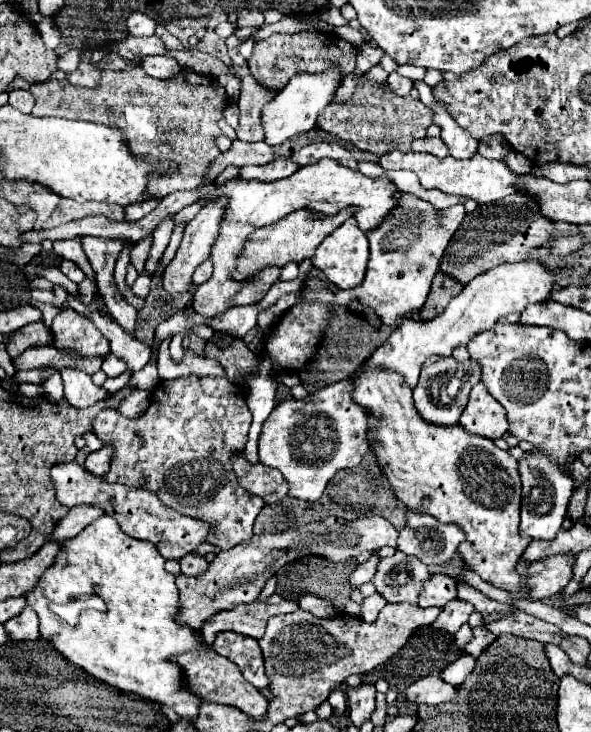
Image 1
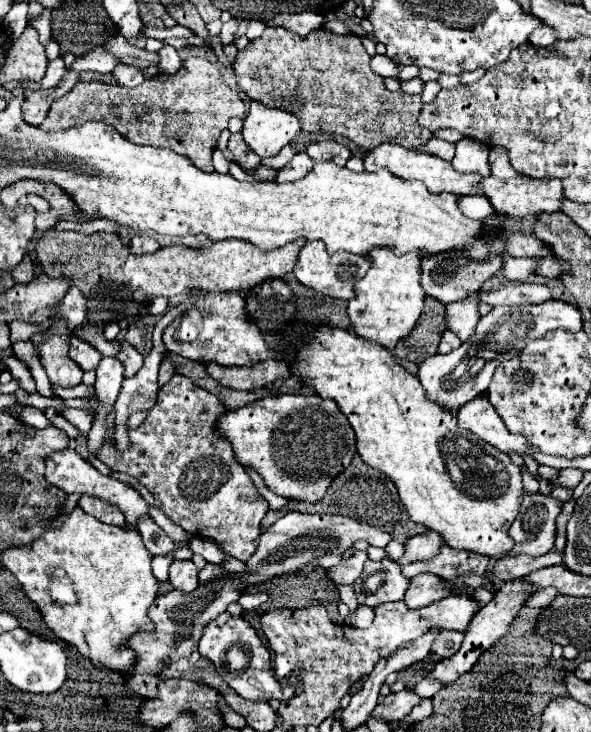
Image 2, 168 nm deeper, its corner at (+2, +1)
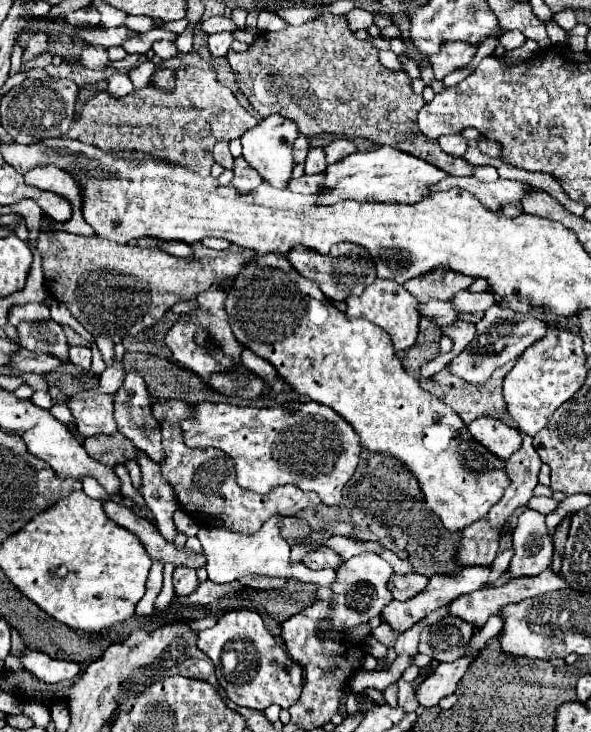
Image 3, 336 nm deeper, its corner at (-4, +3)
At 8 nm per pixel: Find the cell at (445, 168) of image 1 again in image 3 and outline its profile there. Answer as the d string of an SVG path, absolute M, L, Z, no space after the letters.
M380 147L370 153L352 153L338 163L328 165L322 181L322 189L326 197L340 195L340 199L354 199L360 203L378 201L378 203L416 203L424 195L428 195L428 187L444 179L446 173L436 169L434 165L426 165L426 161L406 155L394 147Z

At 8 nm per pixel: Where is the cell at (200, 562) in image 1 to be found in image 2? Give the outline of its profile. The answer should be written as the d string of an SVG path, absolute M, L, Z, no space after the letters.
M186 559L186 561L174 561L170 565L170 583L174 589L180 589L180 591L194 591L198 587L198 569L196 565Z

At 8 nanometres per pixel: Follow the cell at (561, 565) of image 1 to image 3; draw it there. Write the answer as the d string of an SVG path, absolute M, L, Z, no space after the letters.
M474 655L460 657L452 663L440 663L416 689L416 699L422 707L434 707L438 701L446 695L452 695L456 691L458 681L466 673L468 665L474 661Z

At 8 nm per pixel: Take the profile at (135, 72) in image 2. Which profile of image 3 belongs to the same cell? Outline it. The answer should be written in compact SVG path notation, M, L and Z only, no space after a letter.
M116 71L116 73L108 79L106 93L110 93L110 97L124 97L124 95L130 95L130 93L132 93L132 83L130 83L128 75Z

